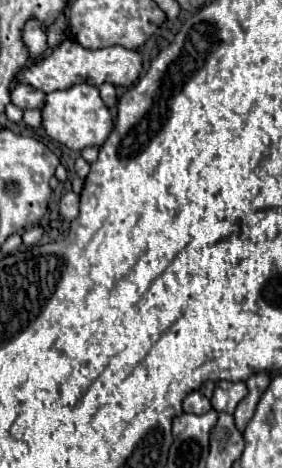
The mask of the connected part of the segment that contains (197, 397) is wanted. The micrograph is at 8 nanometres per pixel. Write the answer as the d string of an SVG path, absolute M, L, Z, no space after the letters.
M193 391L185 397L183 401L183 411L185 413L207 413L211 409L211 403L205 395L201 395L199 391Z

